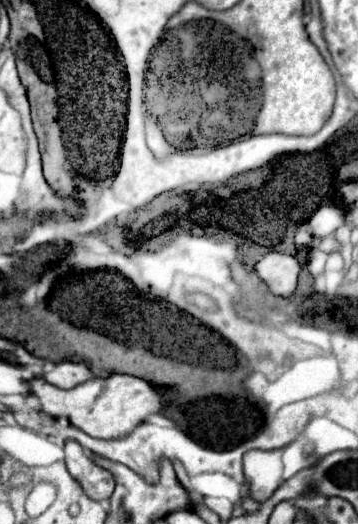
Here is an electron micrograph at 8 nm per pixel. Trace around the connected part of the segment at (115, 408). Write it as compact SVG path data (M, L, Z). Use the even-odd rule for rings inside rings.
M111 375L107 379L91 379L75 389L59 389L41 377L29 379L29 393L41 403L41 411L51 417L67 417L71 425L99 439L115 439L129 433L147 415L159 413L163 407L163 397L147 381L131 375Z

